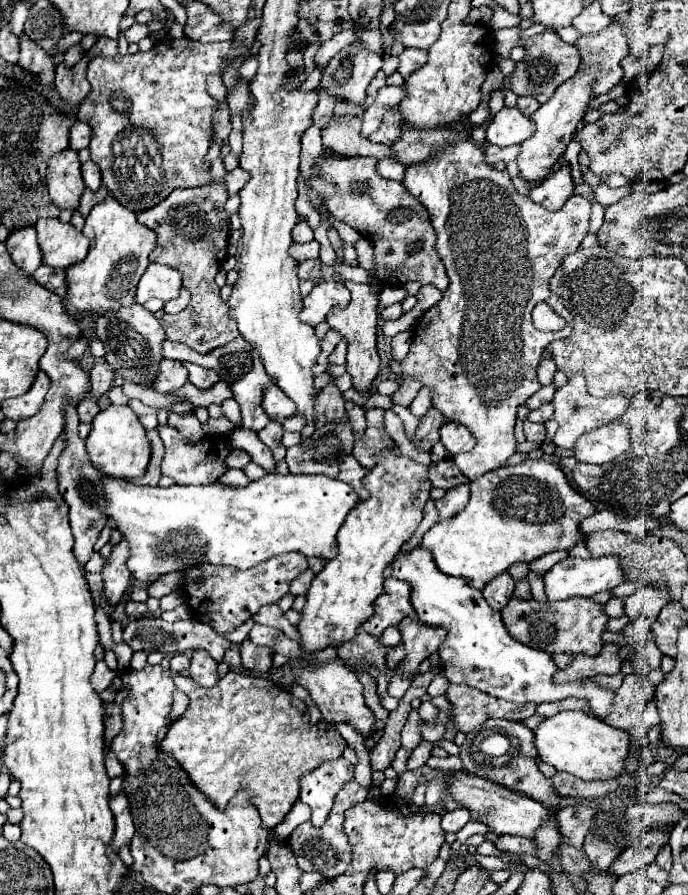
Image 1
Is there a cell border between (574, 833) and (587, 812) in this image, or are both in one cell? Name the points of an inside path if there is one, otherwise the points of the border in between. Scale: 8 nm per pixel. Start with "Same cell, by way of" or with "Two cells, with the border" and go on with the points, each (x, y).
Same cell, by way of (583, 824)

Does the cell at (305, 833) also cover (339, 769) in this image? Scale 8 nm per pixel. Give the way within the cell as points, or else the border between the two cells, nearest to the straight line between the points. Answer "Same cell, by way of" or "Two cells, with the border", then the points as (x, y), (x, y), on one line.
Two cells, with the border (311, 820), (315, 827), (322, 827), (332, 811), (337, 793), (345, 786), (345, 783), (353, 780)

